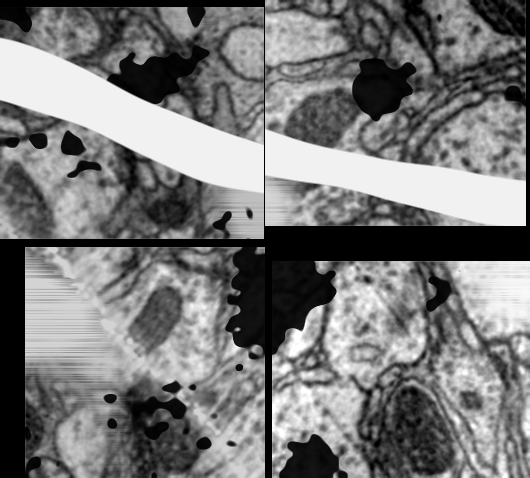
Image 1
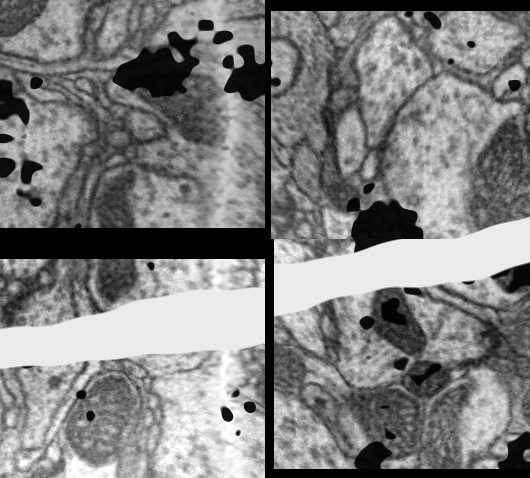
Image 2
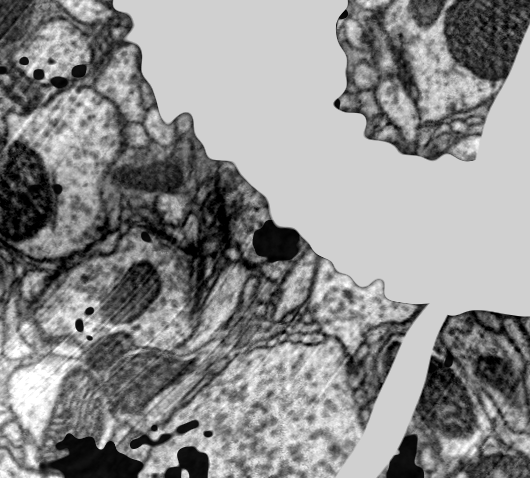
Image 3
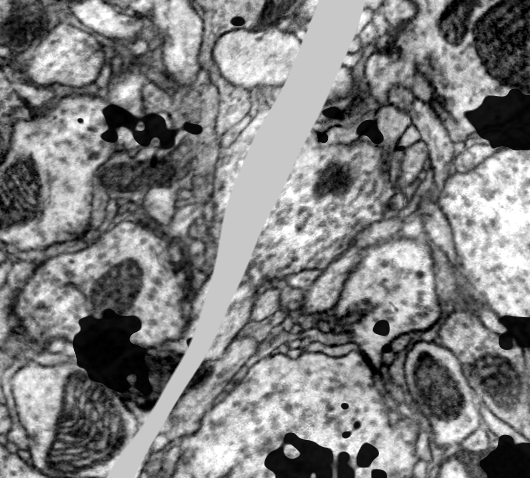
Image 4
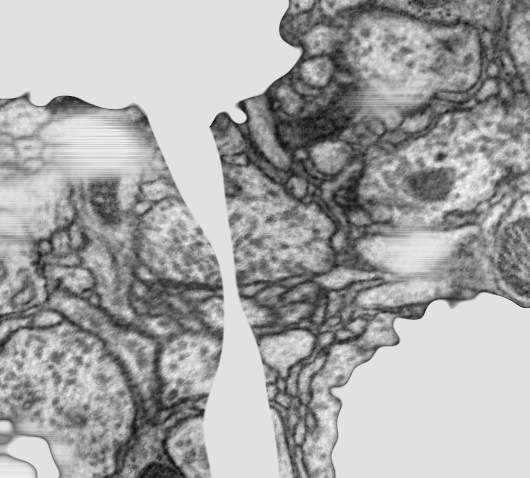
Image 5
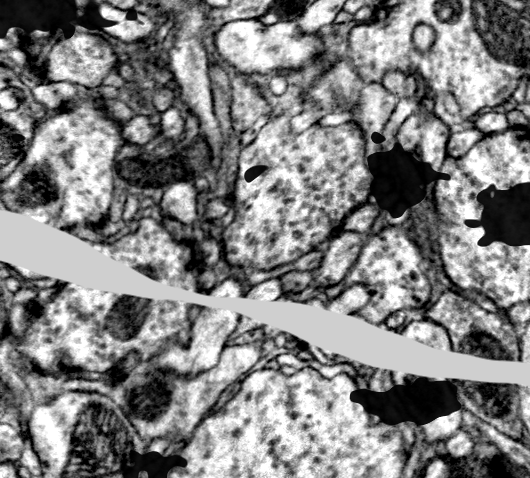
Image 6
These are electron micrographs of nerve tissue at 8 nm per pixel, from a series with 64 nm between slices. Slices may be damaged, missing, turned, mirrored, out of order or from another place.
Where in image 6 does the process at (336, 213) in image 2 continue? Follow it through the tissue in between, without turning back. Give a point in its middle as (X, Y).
(180, 200)

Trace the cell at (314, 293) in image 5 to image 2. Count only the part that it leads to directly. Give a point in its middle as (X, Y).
(279, 336)

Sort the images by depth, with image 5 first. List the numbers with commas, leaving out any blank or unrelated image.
5, 6, 4, 3, 1, 2

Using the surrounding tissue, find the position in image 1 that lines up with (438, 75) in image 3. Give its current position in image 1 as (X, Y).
(459, 32)

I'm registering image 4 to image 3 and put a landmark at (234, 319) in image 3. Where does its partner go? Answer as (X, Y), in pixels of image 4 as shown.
(250, 327)

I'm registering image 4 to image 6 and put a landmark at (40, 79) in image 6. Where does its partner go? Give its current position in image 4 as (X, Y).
(31, 80)

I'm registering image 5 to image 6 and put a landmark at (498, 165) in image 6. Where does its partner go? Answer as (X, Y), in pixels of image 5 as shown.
(20, 364)

